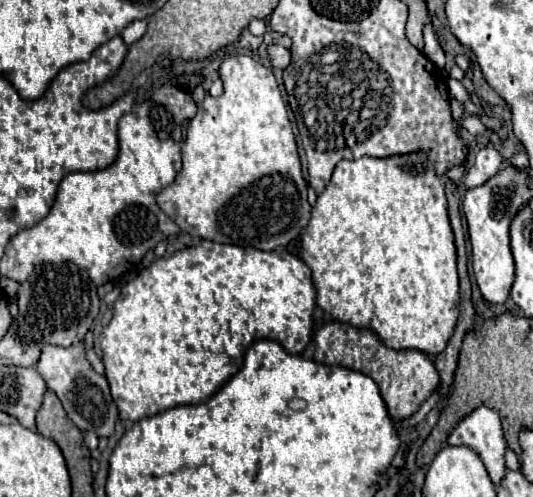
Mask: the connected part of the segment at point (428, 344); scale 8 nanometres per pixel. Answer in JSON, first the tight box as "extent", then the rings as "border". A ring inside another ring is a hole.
{"extent":[301,153,459,357],"border":[[[425,153],[415,155],[397,155],[391,159],[371,159],[361,157],[353,161],[339,161],[327,189],[317,197],[315,207],[311,209],[309,225],[303,229],[301,235],[301,259],[313,273],[313,285],[317,289],[317,305],[331,315],[333,321],[347,323],[355,329],[369,329],[373,331],[379,341],[391,349],[419,349],[431,357],[439,355],[445,347],[449,337],[453,335],[457,315],[459,315],[459,279],[457,279],[457,255],[453,243],[453,231],[447,217],[447,199],[445,199],[445,179],[435,175],[433,163],[427,159]]]}

